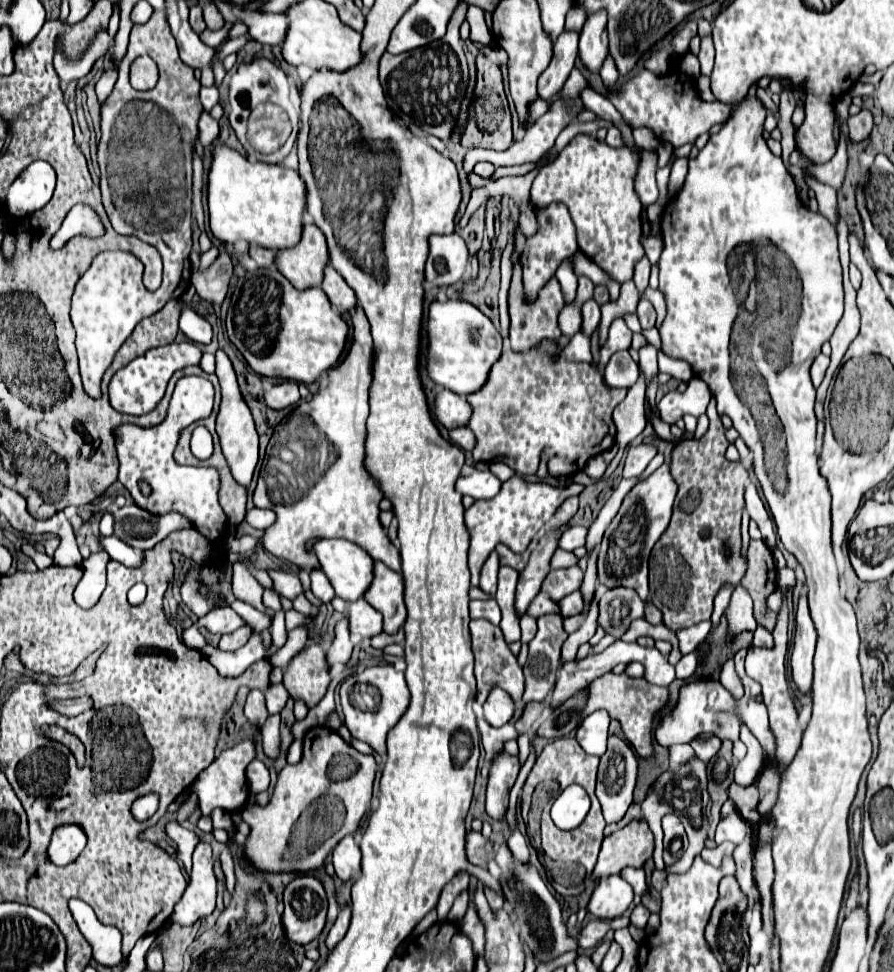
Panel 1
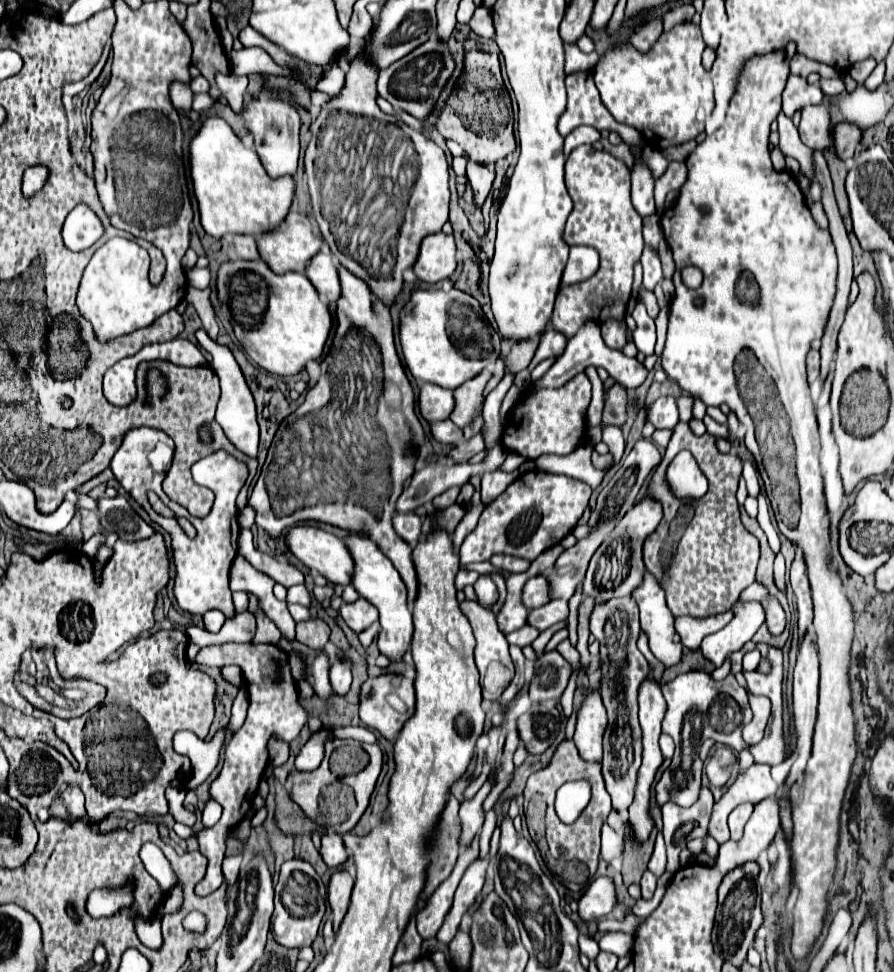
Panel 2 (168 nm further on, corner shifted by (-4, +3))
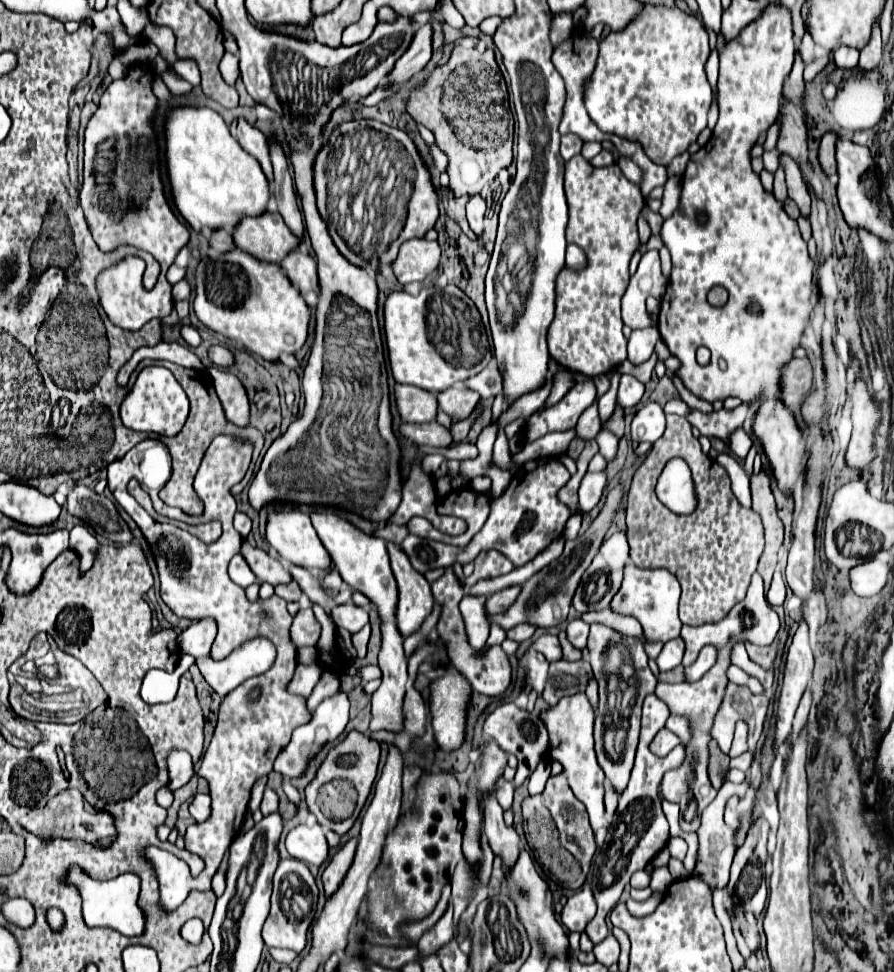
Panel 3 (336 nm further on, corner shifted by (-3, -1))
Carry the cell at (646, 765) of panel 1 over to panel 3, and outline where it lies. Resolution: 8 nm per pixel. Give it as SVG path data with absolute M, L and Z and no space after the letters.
M683 664L677 666L677 668L673 668L673 670L669 670L669 672L661 672L659 680L661 682L671 682L671 684L685 682L685 668L683 668Z

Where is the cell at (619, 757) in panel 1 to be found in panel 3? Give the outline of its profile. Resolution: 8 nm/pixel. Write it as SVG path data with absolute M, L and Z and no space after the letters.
M591 624L591 668L599 680L599 708L595 718L595 752L605 778L611 782L617 794L621 794L629 782L633 758L639 738L641 706L647 694L655 692L655 676L647 666L647 654L643 642L629 636L619 636L617 630L603 624Z

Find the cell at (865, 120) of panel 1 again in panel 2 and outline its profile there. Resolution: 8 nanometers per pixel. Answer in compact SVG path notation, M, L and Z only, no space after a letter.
M840 122L832 128L832 142L834 142L834 150L836 156L840 160L850 160L854 156L856 144L860 142L860 128L852 126L850 122Z

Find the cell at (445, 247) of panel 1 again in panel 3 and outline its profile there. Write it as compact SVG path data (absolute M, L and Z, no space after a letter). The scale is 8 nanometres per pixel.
M409 240L401 246L397 260L393 262L393 272L401 284L415 280L425 280L429 274L439 270L441 246L437 240Z

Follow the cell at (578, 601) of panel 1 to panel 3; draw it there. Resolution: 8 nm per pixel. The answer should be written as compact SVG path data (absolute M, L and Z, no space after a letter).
M525 622L525 624L519 624L519 626L511 628L511 630L507 632L507 638L517 640L517 642L523 642L523 640L531 638L531 636L535 634L535 630L537 630L537 626L531 626L529 622Z

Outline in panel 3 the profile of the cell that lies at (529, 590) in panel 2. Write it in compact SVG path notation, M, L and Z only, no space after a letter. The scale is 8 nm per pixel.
M511 586L511 588L505 588L505 590L489 596L487 612L489 614L501 614L503 610L507 610L507 606L511 606L511 602L515 602L515 598L519 596L519 590L521 590L521 586Z

